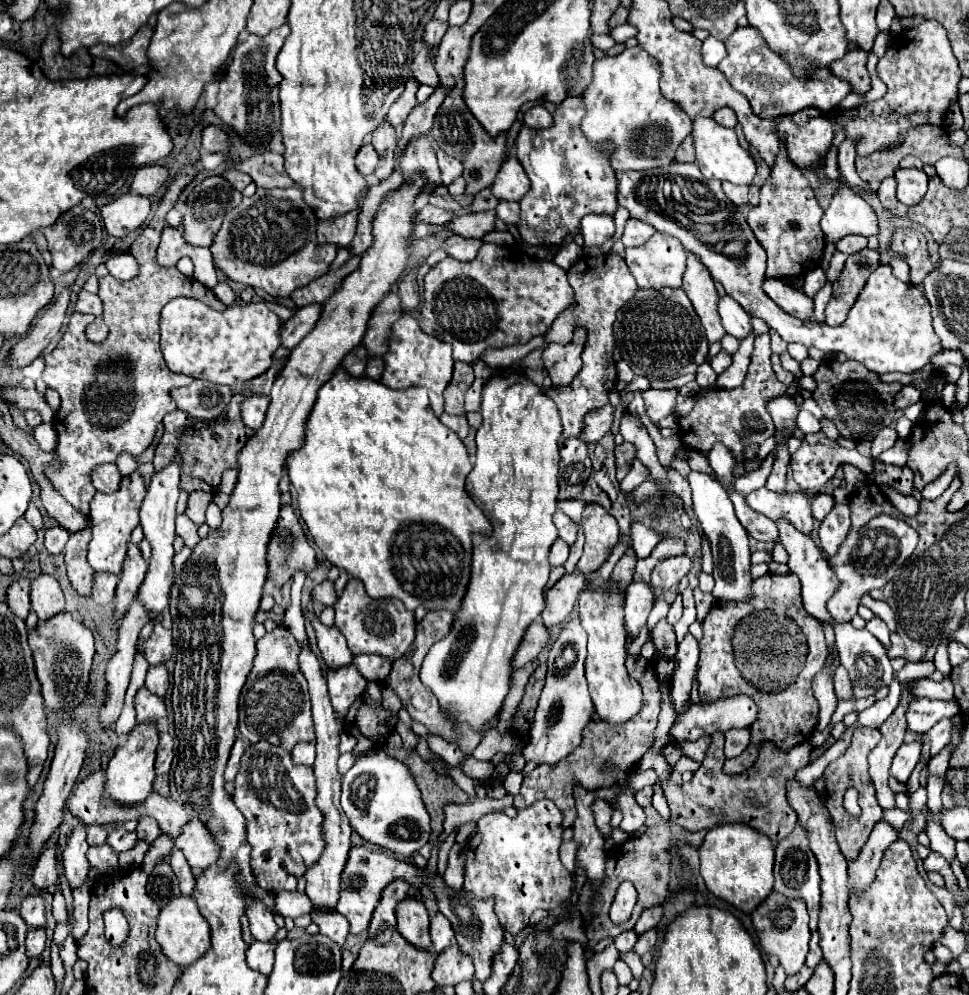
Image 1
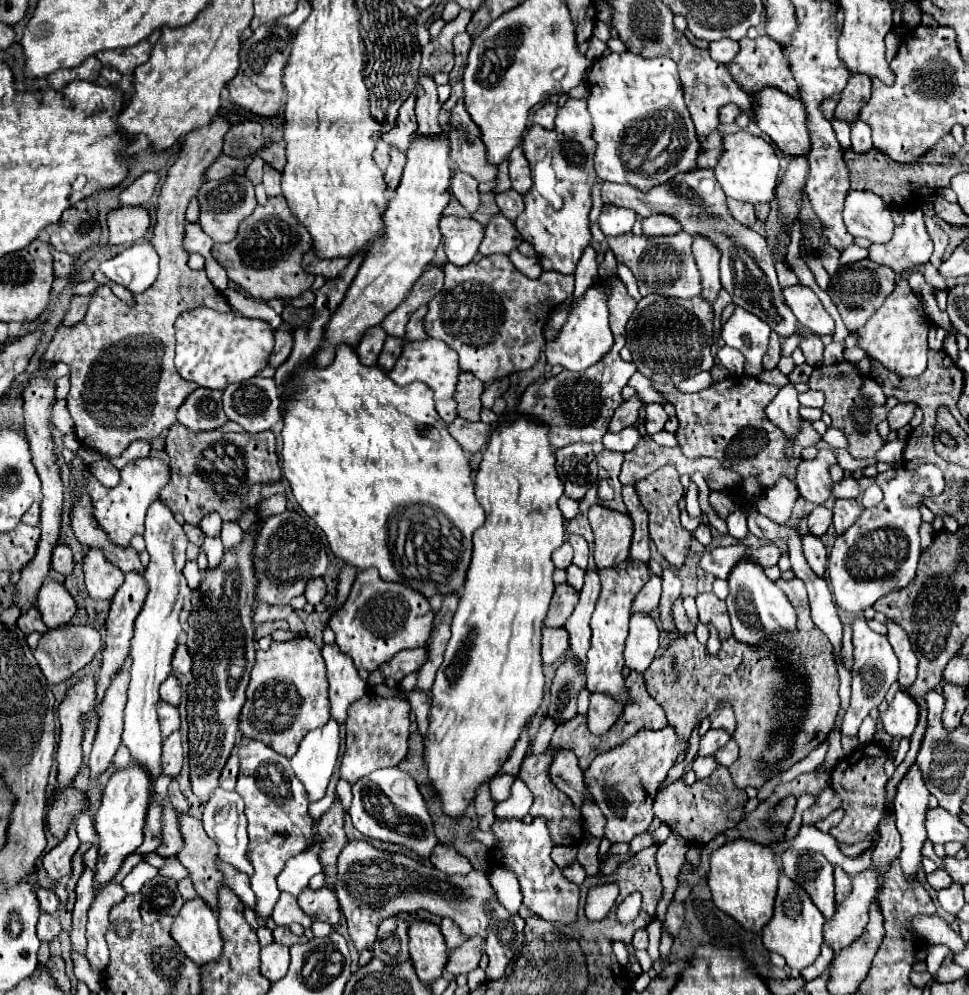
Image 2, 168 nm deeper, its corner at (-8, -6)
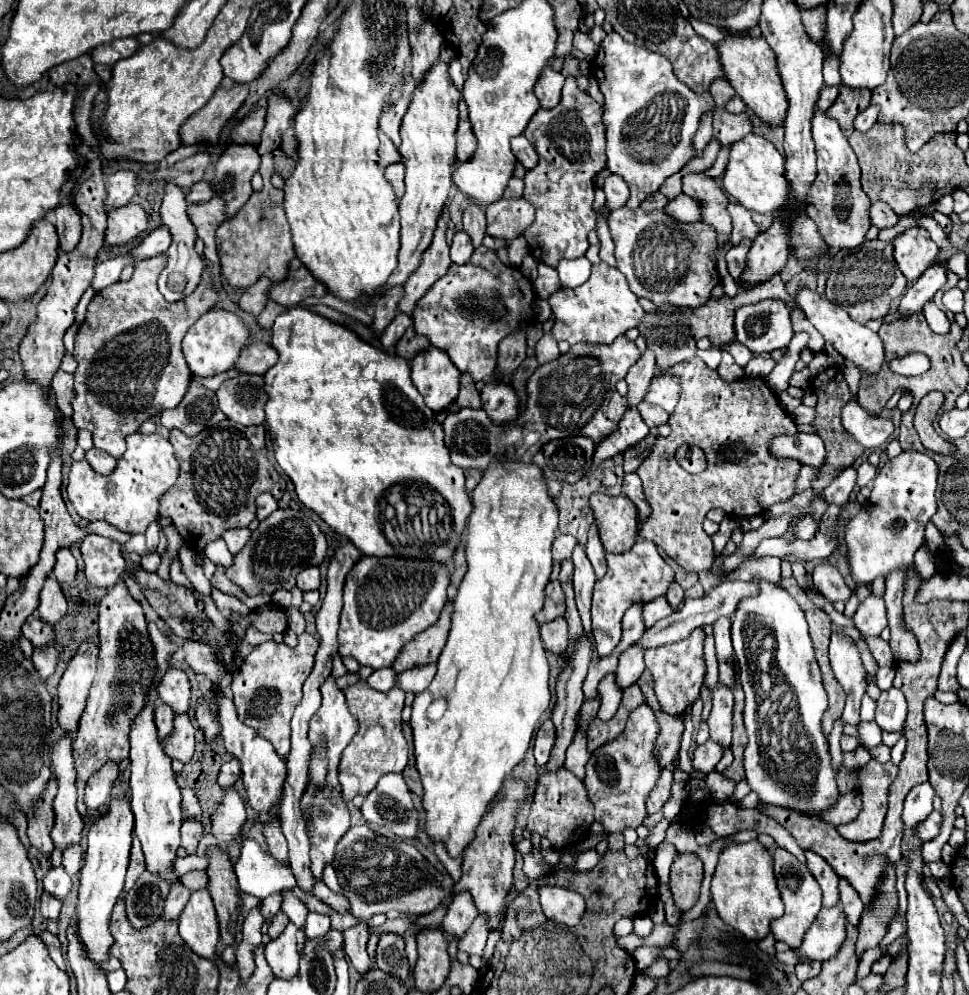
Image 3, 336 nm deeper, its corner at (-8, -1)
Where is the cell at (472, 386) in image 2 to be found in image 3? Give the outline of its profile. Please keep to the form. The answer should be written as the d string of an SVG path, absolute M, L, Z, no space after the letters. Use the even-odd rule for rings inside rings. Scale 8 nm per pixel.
M462 373L462 379L460 379L460 395L458 395L456 403L460 407L472 407L472 409L478 409L480 407L480 393L478 393L476 383L472 381L472 377L468 373Z

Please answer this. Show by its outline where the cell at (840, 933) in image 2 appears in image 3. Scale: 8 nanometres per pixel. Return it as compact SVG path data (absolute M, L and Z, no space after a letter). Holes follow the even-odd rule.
M840 907L822 909L808 929L804 933L804 941L800 943L800 949L794 949L798 955L798 963L804 961L826 961L832 955L838 953L840 945L846 939L846 915Z

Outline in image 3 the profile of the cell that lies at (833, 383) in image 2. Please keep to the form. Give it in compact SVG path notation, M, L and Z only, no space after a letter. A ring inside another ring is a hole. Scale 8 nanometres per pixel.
M828 367L826 371L822 371L820 375L816 375L816 377L812 379L812 389L814 389L814 393L818 395L818 403L816 403L816 407L814 407L814 409L816 409L816 421L814 421L812 425L814 425L814 429L816 429L816 433L818 433L818 437L824 441L824 447L828 449L828 461L824 461L824 465L818 467L818 477L812 481L812 489L814 489L814 493L816 493L816 499L810 503L810 513L808 513L810 517L820 519L820 517L824 515L826 507L828 507L820 493L824 491L824 487L828 487L828 485L834 481L834 477L838 477L838 473L842 473L846 467L850 467L850 465L854 463L854 459L864 453L864 447L858 445L858 443L854 441L854 437L846 433L846 429L842 427L842 421L840 421L840 411L842 411L842 407L844 407L844 405L850 401L850 397L852 397L852 393L850 393L850 389L848 389L848 383L846 383L846 379L844 379L844 375L842 375L842 369L838 369L838 367Z

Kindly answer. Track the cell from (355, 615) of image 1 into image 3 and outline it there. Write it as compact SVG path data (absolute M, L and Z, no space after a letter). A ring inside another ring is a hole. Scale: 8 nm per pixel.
M360 557L360 561L358 561L358 563L352 567L352 571L348 573L348 577L346 577L346 581L344 581L344 589L342 589L342 593L344 593L344 607L342 607L340 629L338 629L338 643L340 643L338 653L340 653L342 657L344 657L344 655L350 655L350 657L354 657L360 665L366 665L366 667L372 667L372 669L390 667L390 665L396 661L396 657L400 655L400 651L404 649L404 645L406 645L408 641L412 641L418 633L422 633L424 629L428 629L430 625L434 625L434 623L438 621L438 615L440 615L442 607L444 607L446 601L448 601L448 597L446 597L448 585L450 585L450 567L448 567L446 563L440 565L438 561L432 561L432 557L412 557L412 559L408 559L408 557Z

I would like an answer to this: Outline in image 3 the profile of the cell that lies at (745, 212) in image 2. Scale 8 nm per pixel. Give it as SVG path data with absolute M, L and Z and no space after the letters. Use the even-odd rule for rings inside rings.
M730 203L728 213L732 217L732 237L730 237L732 245L740 245L744 239L750 239L750 241L756 239L758 227L752 221L752 215L748 209L744 209L738 203Z

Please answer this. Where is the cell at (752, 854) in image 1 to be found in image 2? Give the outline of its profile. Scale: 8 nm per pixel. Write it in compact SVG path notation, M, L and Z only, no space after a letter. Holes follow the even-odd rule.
M744 838L726 842L722 848L716 848L710 856L708 886L712 890L714 904L732 918L736 918L750 932L760 932L762 926L772 918L778 876L780 866L772 848L760 846Z

